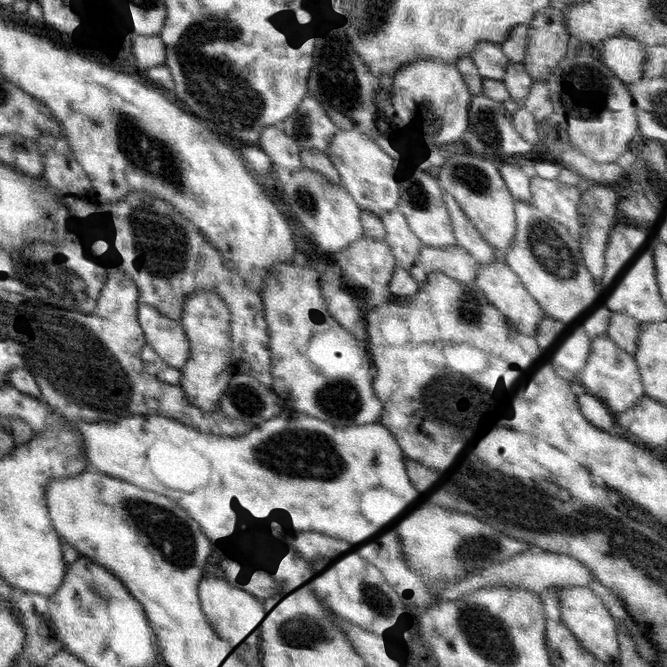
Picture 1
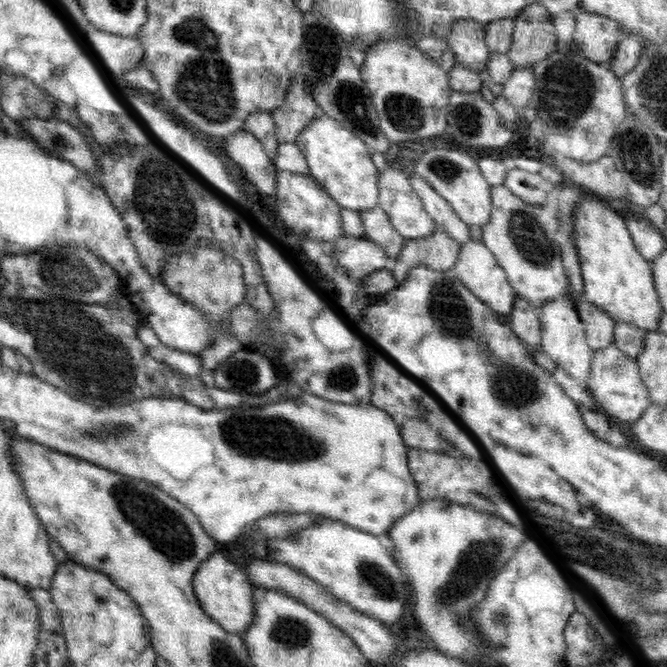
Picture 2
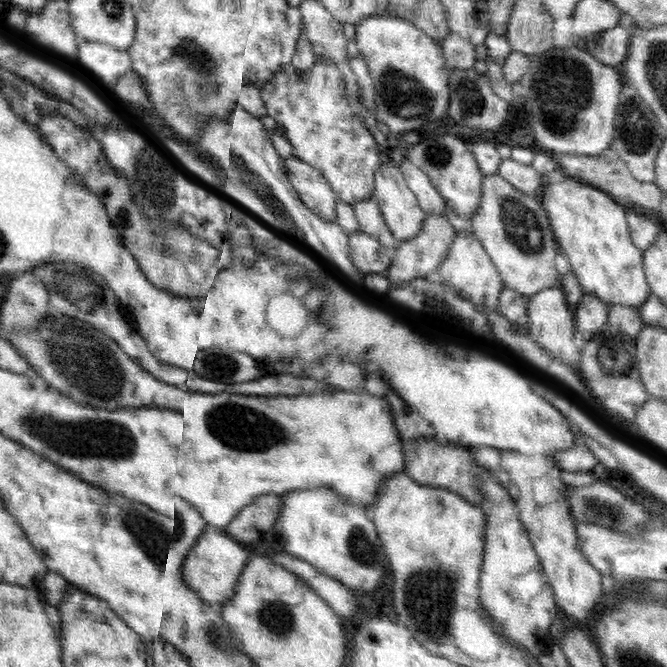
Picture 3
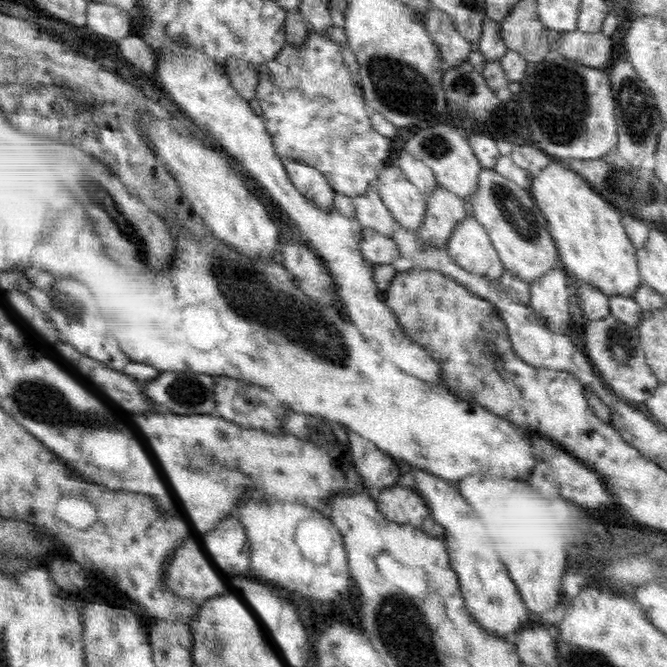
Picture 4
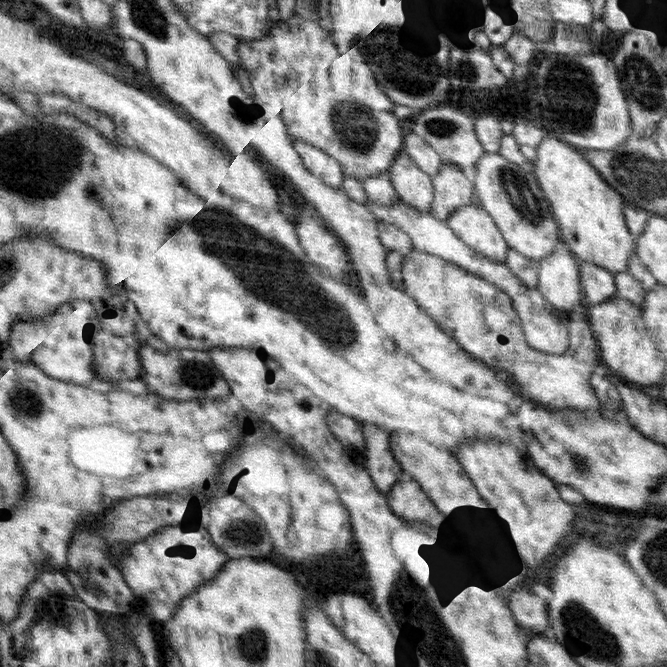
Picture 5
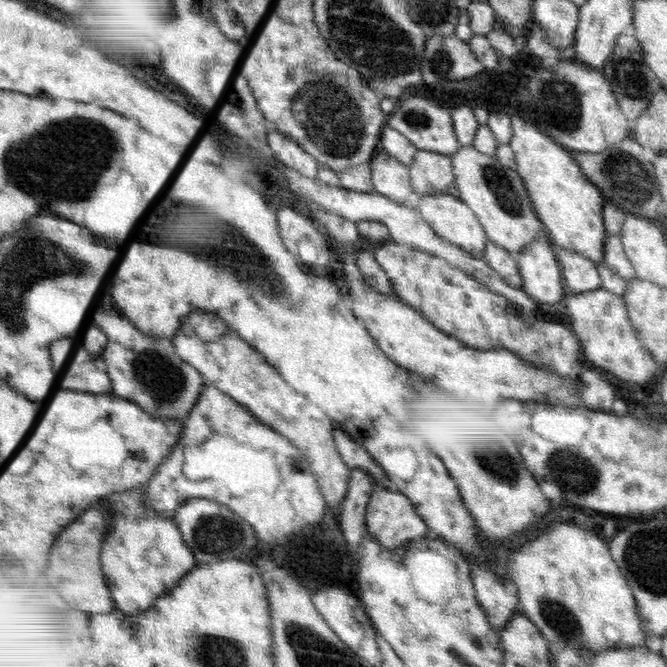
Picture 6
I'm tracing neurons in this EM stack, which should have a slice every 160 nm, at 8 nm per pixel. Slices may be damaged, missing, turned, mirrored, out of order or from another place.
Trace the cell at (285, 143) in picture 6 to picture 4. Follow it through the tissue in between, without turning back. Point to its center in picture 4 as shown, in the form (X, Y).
(311, 182)

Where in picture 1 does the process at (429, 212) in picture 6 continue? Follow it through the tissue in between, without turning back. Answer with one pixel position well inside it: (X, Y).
(499, 283)

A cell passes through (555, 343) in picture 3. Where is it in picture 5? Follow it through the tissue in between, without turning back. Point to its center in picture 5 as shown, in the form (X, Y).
(559, 281)

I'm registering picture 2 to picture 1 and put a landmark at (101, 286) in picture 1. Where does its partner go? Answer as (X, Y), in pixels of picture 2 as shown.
(106, 275)

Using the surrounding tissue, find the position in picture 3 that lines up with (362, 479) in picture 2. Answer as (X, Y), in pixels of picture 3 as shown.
(362, 464)

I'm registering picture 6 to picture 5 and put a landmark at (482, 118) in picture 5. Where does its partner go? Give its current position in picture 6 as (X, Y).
(467, 119)

